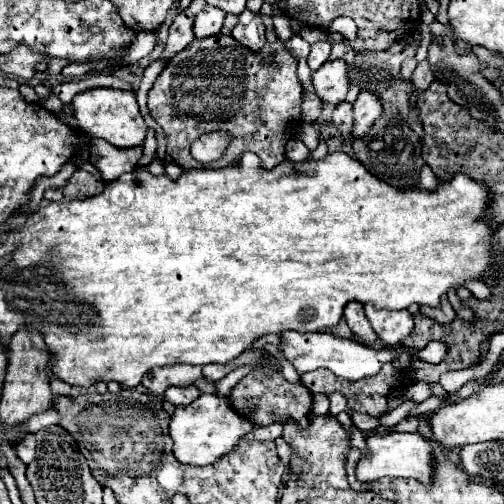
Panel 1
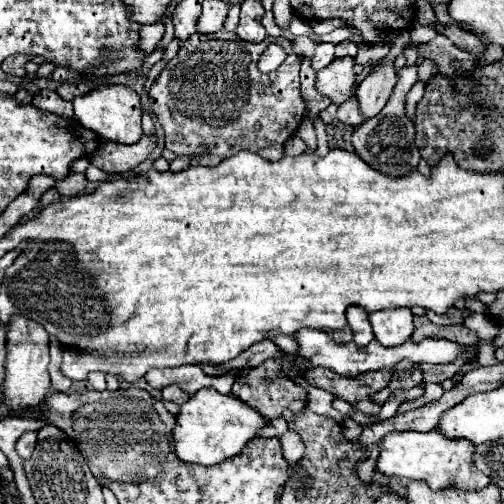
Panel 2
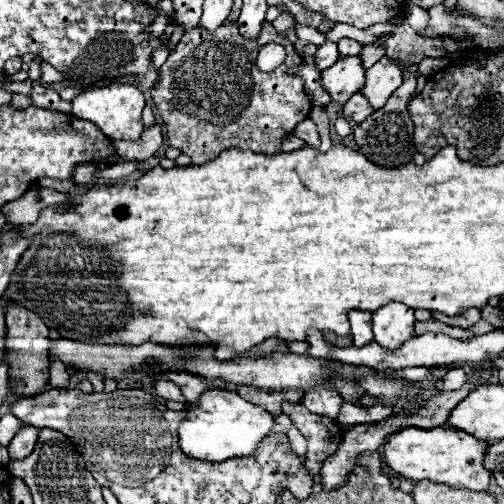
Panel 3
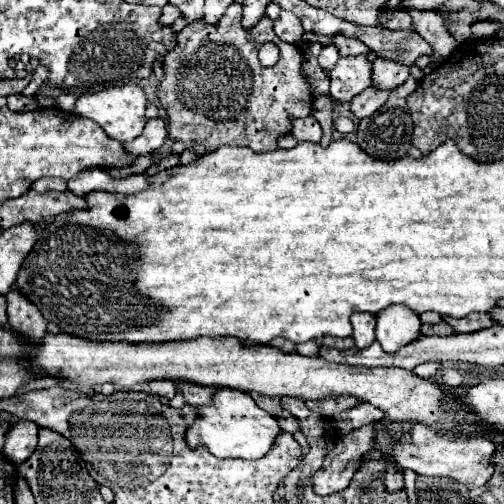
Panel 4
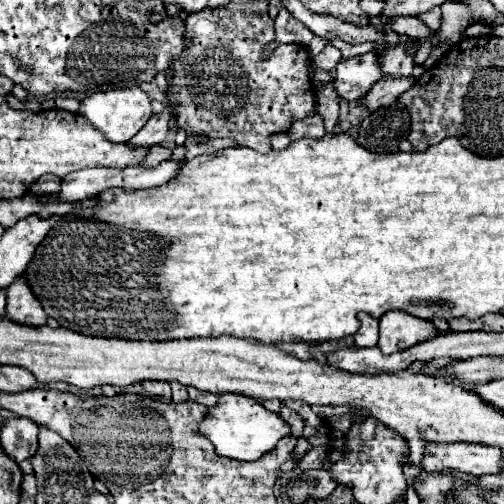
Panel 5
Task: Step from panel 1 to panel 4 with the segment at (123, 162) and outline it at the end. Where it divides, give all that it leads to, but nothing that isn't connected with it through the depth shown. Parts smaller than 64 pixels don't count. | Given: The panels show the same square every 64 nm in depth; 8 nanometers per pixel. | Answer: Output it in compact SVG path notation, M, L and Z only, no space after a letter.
M160 116L158 118L150 118L146 122L142 134L138 138L134 138L132 142L124 144L124 148L128 152L134 152L134 156L142 156L142 154L158 150L166 142L166 136L168 136L168 130L166 130L164 120Z

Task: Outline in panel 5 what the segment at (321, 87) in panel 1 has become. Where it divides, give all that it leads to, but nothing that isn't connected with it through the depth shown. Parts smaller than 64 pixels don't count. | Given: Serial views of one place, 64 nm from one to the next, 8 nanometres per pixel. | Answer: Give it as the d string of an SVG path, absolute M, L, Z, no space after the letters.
M368 52L362 56L340 60L332 76L336 80L336 92L340 94L340 98L360 100L382 78L380 54Z

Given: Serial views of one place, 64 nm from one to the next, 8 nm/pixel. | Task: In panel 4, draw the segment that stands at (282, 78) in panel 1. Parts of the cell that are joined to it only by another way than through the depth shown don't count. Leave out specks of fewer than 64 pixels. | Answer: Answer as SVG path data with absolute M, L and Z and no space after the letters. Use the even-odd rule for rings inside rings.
M234 2L226 8L224 16L216 24L206 24L204 18L186 24L178 34L178 44L168 58L164 58L166 76L158 88L160 104L168 112L168 136L182 140L186 148L196 148L198 156L214 152L218 146L248 146L254 152L276 150L276 138L290 132L292 118L306 118L312 114L312 90L308 78L302 72L302 52L298 46L280 42L272 30L272 20L262 16L256 26L242 26L242 4ZM264 42L274 42L280 48L280 60L264 68L258 62L258 50Z

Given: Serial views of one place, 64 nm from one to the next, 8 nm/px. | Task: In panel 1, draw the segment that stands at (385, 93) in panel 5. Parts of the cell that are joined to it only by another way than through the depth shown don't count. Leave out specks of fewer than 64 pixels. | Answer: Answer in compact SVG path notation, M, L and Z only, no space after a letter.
M340 102L332 114L332 122L338 126L342 134L350 134L354 128L354 116L352 116L352 104Z

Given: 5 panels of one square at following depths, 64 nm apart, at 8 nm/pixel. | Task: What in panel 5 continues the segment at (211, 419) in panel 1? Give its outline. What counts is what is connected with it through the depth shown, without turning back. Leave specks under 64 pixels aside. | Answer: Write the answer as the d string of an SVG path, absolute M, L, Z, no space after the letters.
M220 396L218 404L208 410L204 424L200 428L212 440L216 452L234 460L258 460L264 452L272 450L276 442L290 436L290 426L280 418L280 414L266 410L260 402L248 400L248 396Z

